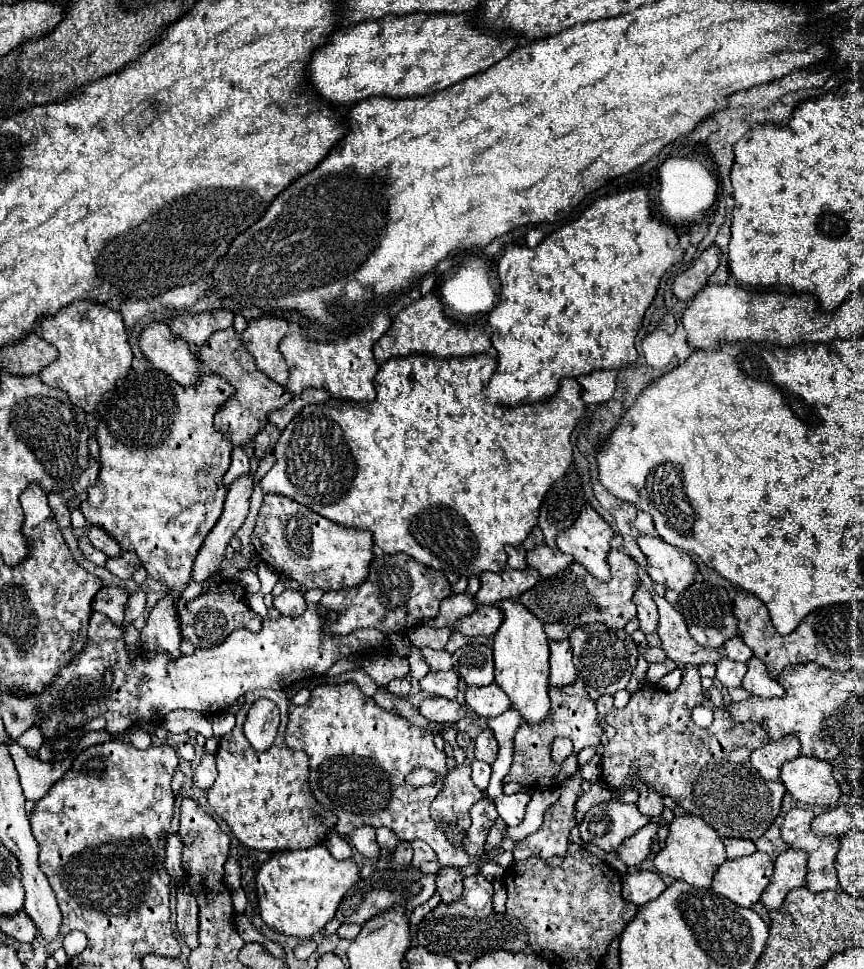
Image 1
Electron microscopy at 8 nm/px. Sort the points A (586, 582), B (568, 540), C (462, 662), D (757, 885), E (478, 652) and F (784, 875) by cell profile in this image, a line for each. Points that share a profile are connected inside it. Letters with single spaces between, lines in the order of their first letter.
A
B
C E
D
F

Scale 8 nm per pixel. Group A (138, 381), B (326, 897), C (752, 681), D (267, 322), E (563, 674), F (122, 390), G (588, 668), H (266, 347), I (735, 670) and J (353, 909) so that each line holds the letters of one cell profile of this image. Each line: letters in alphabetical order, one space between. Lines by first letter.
A F
B
C
D H
E
G
I
J

